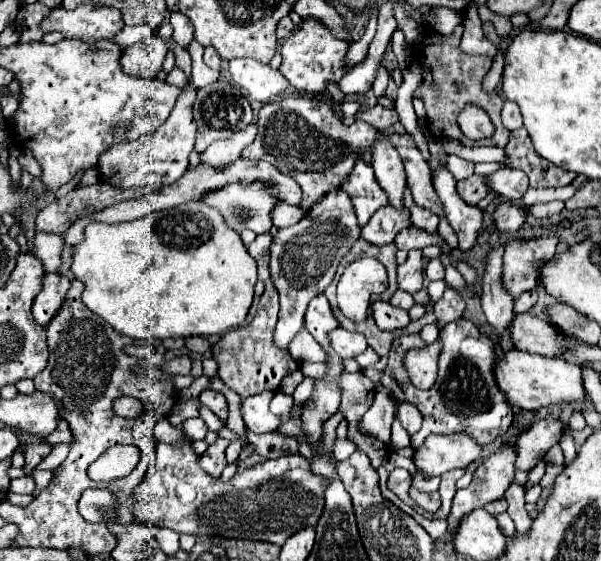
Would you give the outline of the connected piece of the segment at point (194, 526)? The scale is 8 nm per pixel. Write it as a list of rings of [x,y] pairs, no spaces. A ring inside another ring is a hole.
[[[190,439],[182,445],[156,443],[156,463],[146,473],[144,481],[134,489],[134,515],[140,523],[154,523],[158,527],[172,527],[178,533],[218,535],[218,537],[240,537],[240,539],[258,539],[284,545],[284,541],[304,527],[316,527],[320,511],[324,509],[324,479],[312,475],[310,461],[302,455],[288,455],[280,459],[270,459],[254,465],[252,469],[236,473],[228,483],[212,479],[196,463]]]

